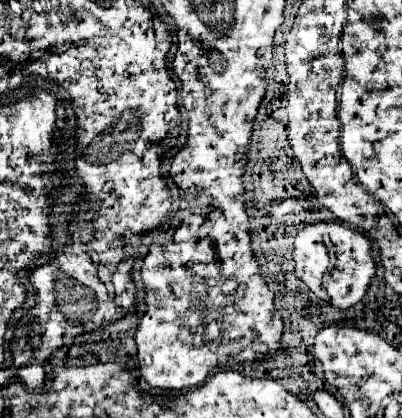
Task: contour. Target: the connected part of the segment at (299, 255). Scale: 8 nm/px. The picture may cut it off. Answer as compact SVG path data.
M339 222L307 224L299 230L293 244L293 258L295 274L307 284L307 288L341 310L355 306L367 294L377 270L375 258L371 256L371 240Z

